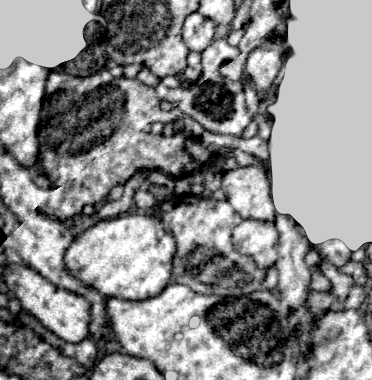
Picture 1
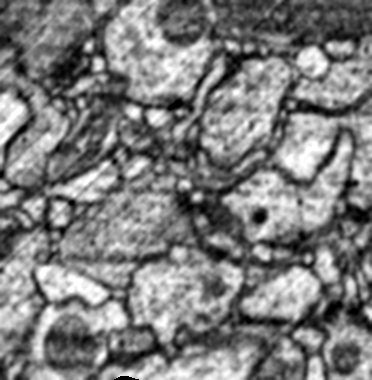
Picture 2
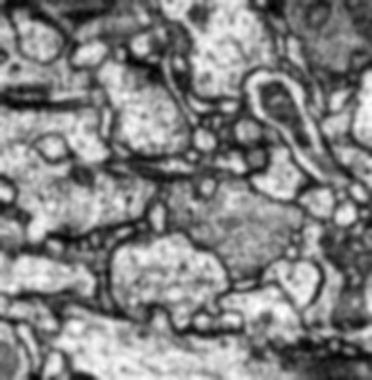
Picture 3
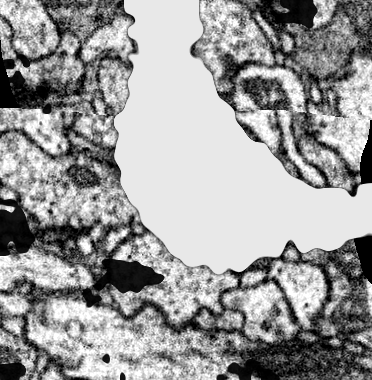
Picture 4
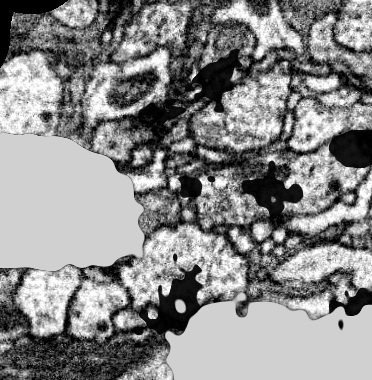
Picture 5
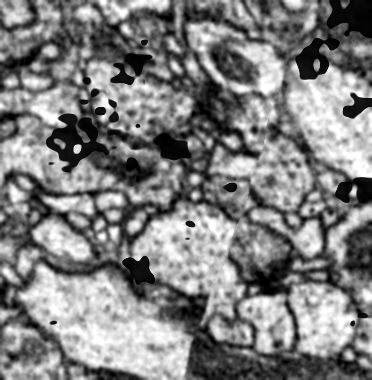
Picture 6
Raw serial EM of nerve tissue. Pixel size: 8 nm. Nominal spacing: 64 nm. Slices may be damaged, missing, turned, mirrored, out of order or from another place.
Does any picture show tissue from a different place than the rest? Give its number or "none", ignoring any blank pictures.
1

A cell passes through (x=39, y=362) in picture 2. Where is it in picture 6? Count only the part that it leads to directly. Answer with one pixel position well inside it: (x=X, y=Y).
(x=275, y=331)

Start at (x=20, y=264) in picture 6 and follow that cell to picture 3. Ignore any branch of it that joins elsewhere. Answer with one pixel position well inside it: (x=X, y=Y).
(x=35, y=312)

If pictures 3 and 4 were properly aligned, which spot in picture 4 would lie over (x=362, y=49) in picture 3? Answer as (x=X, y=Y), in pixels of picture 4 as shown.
(x=361, y=48)

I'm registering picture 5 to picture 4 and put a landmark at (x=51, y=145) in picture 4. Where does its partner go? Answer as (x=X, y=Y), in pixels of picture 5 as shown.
(x=303, y=147)

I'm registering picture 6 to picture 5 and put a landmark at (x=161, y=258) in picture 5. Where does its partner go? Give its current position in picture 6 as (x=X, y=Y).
(x=215, y=242)

